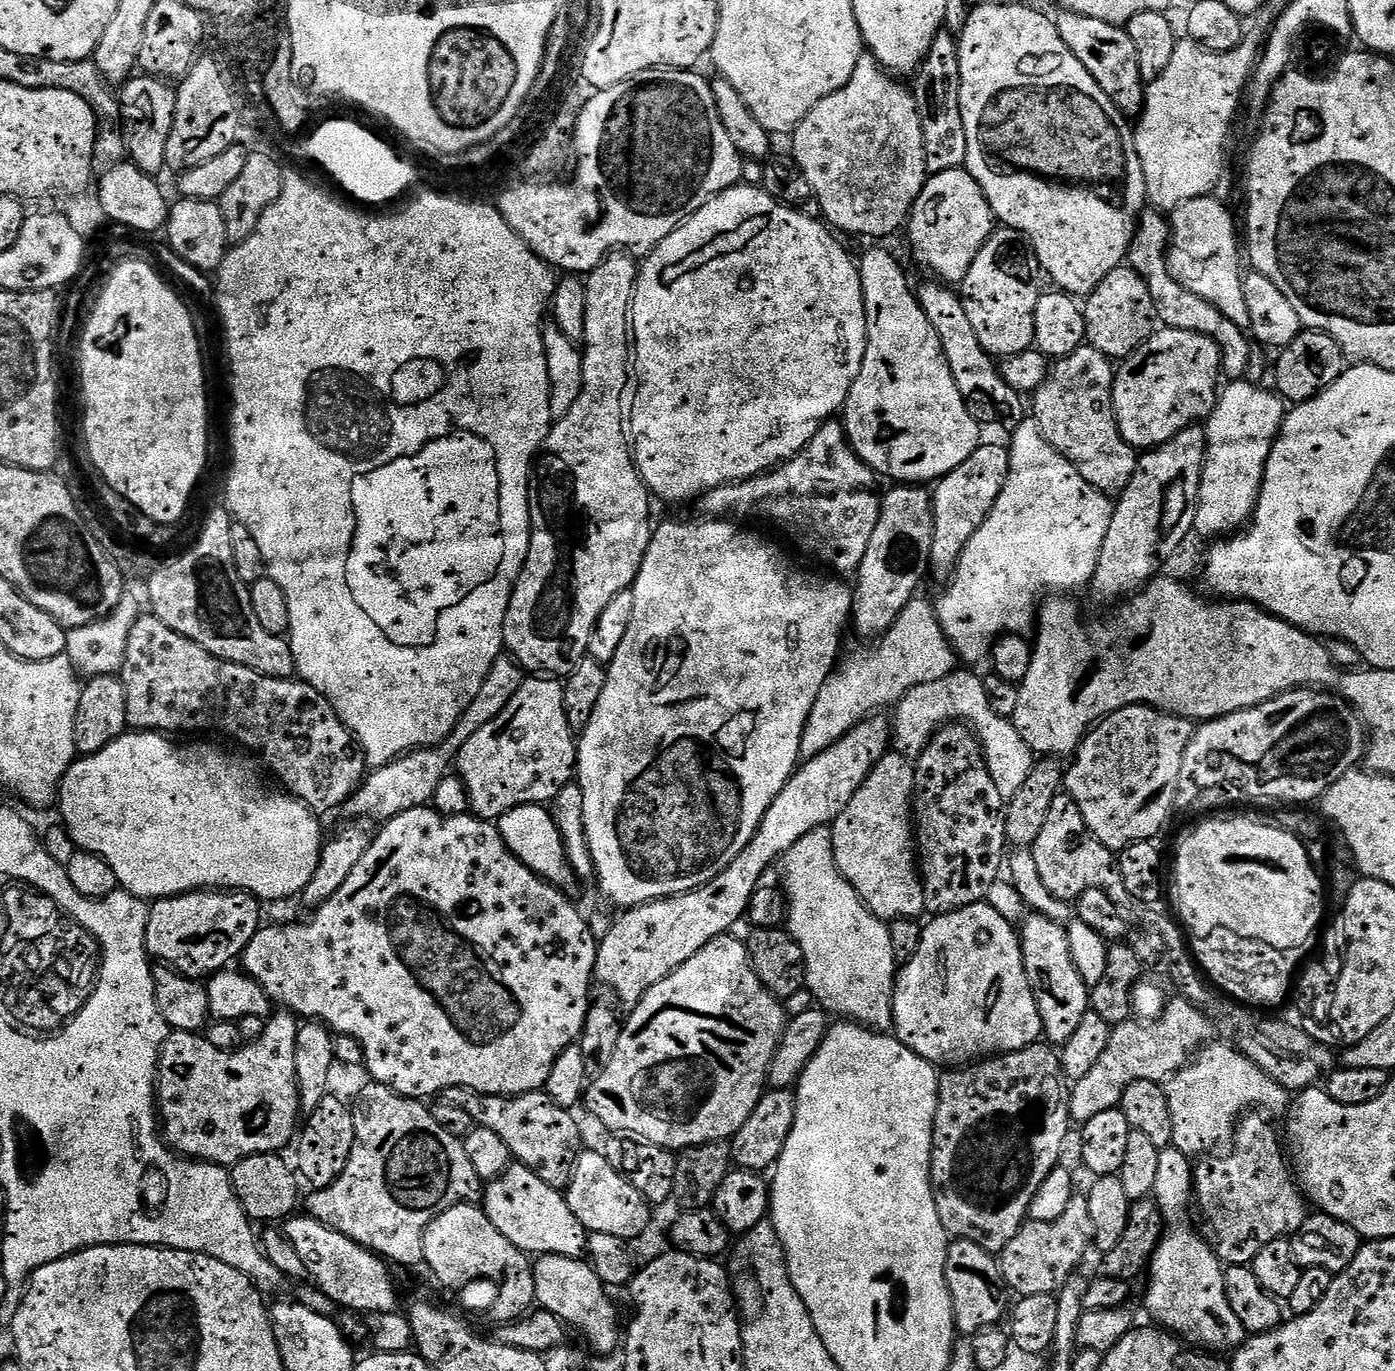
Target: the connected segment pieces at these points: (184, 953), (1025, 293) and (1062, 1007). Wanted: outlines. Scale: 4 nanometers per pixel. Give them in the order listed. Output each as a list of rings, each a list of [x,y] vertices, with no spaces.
[[[201,890],[168,896],[149,907],[144,945],[148,947],[148,955],[153,961],[166,964],[183,976],[210,978],[215,972],[225,971],[231,965],[228,964],[231,960],[239,961],[243,957],[250,938],[254,938],[254,934],[262,926],[260,908],[261,901],[252,893],[239,890]]]
[[[1000,226],[982,246],[982,250],[978,250],[978,258],[974,258],[964,283],[959,285],[958,295],[974,326],[974,334],[978,334],[978,342],[982,342],[984,349],[993,358],[1022,354],[1026,349],[1033,347],[1034,310],[1038,306],[1038,298],[1042,294],[1039,272],[1040,264],[1032,249],[1029,248],[1028,241],[1012,228]]]
[[[1025,915],[1020,928],[1019,959],[1024,962],[1026,978],[1042,1018],[1043,1039],[1053,1046],[1062,1046],[1078,1030],[1082,1018],[1090,1011],[1090,986],[1082,978],[1078,966],[1074,966],[1074,954],[1070,954],[1068,929],[1048,917]]]

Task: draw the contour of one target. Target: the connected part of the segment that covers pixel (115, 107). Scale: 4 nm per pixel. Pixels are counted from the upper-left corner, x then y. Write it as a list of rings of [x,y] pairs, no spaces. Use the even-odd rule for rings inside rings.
[[[95,59],[75,60],[74,62],[39,61],[38,68],[48,72],[42,80],[43,87],[70,90],[70,94],[78,94],[82,102],[86,102],[96,115],[96,145],[92,170],[97,177],[105,176],[114,166],[125,163],[128,147],[124,145],[124,120],[120,116],[120,97],[98,70]],[[52,71],[56,71],[56,76]]]

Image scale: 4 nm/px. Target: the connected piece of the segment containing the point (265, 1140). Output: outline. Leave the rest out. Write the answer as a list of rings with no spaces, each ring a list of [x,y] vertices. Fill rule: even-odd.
[[[277,1011],[267,1017],[257,1040],[245,1043],[243,1048],[235,1052],[218,1050],[210,1046],[207,1038],[195,1032],[169,1031],[160,1051],[160,1067],[156,1077],[158,1120],[168,1147],[185,1158],[231,1166],[237,1164],[243,1156],[263,1152],[279,1153],[284,1150],[280,1148],[286,1147],[288,1143],[291,1145],[302,1116],[294,1070],[294,1042],[298,1038],[299,1029],[300,1024],[293,1013]]]

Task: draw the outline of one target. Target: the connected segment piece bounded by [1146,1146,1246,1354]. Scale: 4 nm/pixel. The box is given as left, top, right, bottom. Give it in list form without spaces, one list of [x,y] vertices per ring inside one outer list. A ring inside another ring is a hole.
[[[1171,1146],[1160,1149],[1160,1153],[1158,1154],[1158,1175],[1156,1177],[1156,1181],[1154,1182],[1152,1196],[1154,1197],[1157,1206],[1159,1206],[1160,1213],[1164,1216],[1165,1221],[1171,1225],[1171,1227],[1165,1231],[1160,1241],[1160,1245],[1157,1246],[1156,1252],[1152,1256],[1152,1263],[1146,1272],[1146,1277],[1148,1276],[1148,1312],[1154,1319],[1156,1319],[1153,1321],[1155,1321],[1157,1325],[1163,1326],[1167,1329],[1167,1331],[1183,1338],[1189,1345],[1199,1346],[1201,1349],[1211,1350],[1216,1354],[1224,1354],[1224,1351],[1226,1351],[1227,1348],[1229,1348],[1229,1350],[1239,1348],[1246,1339],[1246,1333],[1244,1327],[1242,1326],[1242,1322],[1238,1322],[1238,1314],[1234,1314],[1234,1306],[1230,1306],[1228,1295],[1224,1289],[1224,1274],[1226,1271],[1225,1265],[1222,1263],[1220,1257],[1217,1256],[1216,1249],[1212,1247],[1211,1243],[1209,1243],[1205,1237],[1203,1240],[1203,1238],[1200,1237],[1190,1225],[1180,1224],[1188,1216],[1188,1207],[1190,1207],[1191,1204],[1194,1204],[1194,1164],[1189,1156],[1182,1154],[1182,1150],[1178,1150],[1177,1148]]]

